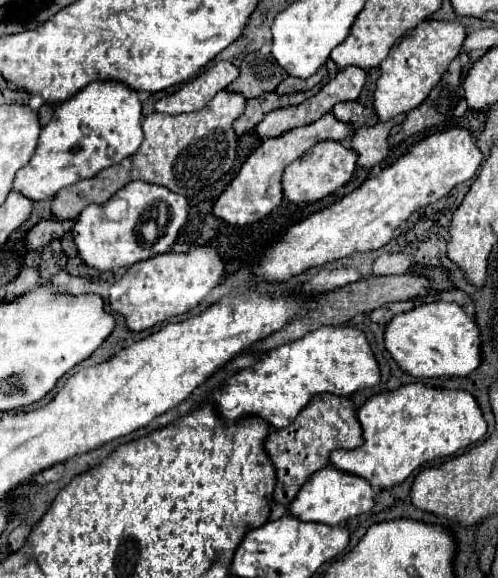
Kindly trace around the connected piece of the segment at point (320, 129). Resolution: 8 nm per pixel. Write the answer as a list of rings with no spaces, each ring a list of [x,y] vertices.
[[[326,114],[310,126],[294,128],[278,138],[264,140],[262,146],[256,148],[250,154],[250,158],[244,162],[238,176],[220,194],[220,198],[212,208],[212,214],[218,220],[222,218],[222,222],[234,226],[244,226],[262,220],[282,202],[282,172],[290,162],[300,158],[304,152],[308,152],[312,146],[316,146],[322,140],[346,140],[346,138],[350,138],[350,126],[342,126],[342,122],[338,122],[332,114]]]

